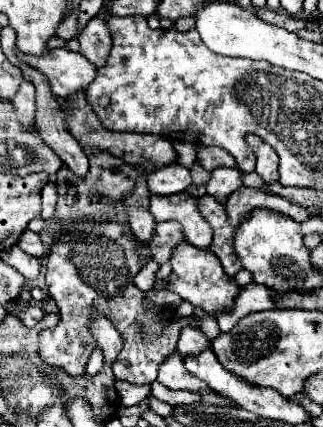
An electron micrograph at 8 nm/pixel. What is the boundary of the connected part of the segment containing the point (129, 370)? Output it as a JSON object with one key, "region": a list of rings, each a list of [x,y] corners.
{"region":[[[72,221],[54,241],[48,255],[46,285],[50,297],[60,309],[60,323],[54,329],[43,330],[38,339],[38,353],[44,365],[64,369],[72,377],[86,375],[86,363],[94,351],[92,335],[88,333],[90,307],[104,313],[124,337],[124,347],[114,365],[114,375],[128,383],[154,383],[158,365],[176,349],[180,329],[186,325],[198,327],[198,319],[178,317],[174,309],[144,311],[144,293],[134,287],[132,279],[140,271],[140,261],[134,243],[128,235],[128,225],[116,221]]]}

